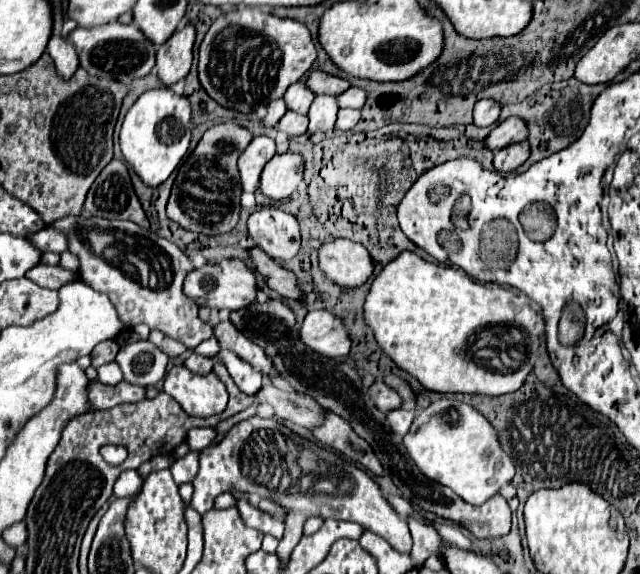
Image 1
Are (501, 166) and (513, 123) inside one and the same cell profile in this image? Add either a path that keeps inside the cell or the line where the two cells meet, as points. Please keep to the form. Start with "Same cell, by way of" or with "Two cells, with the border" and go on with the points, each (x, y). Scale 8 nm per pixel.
Two cells, with the border (493, 153), (500, 150), (500, 148), (504, 148), (504, 146), (509, 146), (510, 144), (519, 141), (527, 141)

